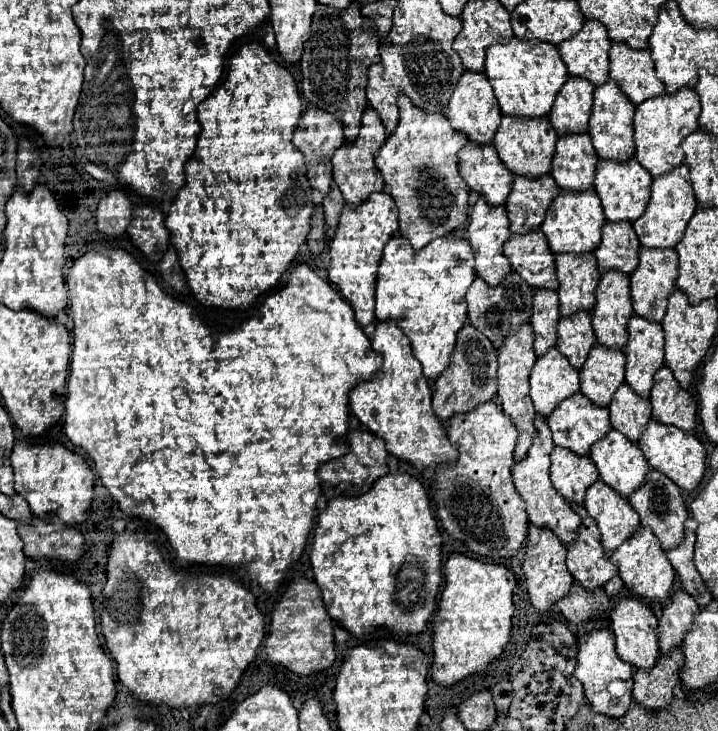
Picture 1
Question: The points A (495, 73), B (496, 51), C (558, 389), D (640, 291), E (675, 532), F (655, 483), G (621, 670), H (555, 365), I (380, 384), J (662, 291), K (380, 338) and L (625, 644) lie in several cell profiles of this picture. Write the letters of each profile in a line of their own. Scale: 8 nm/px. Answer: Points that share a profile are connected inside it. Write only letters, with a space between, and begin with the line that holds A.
A B
C H
D J
E F
G
I K
L

